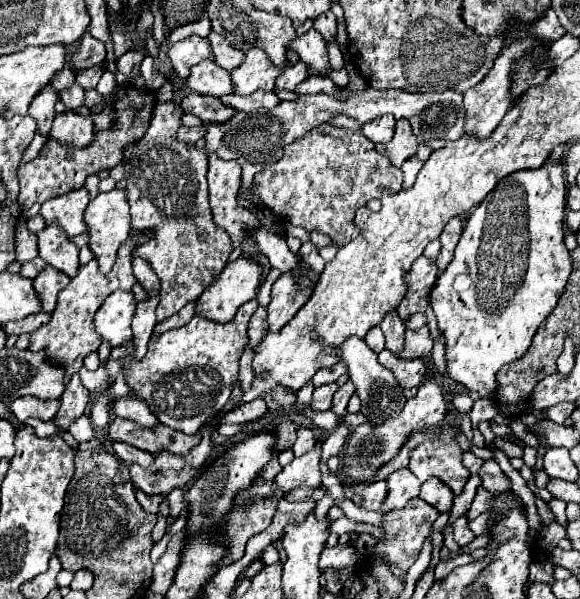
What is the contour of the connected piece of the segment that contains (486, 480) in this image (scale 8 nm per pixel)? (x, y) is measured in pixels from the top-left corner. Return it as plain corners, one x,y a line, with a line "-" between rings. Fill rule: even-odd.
485,461
483,467
479,469
483,487
493,493
493,495
501,495
501,493
509,493
511,491
511,481
507,479
507,475
501,471
501,467
497,465
497,461

